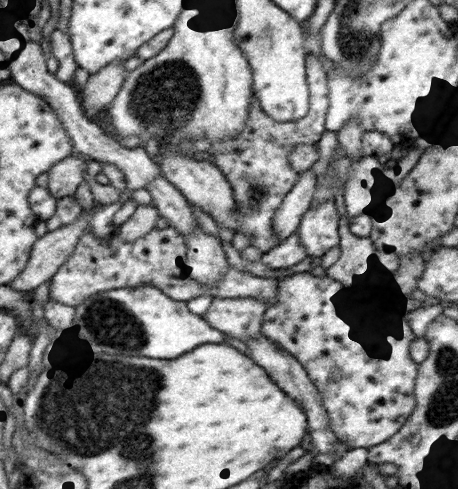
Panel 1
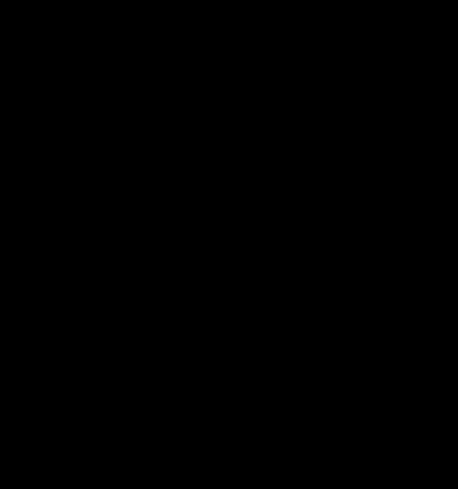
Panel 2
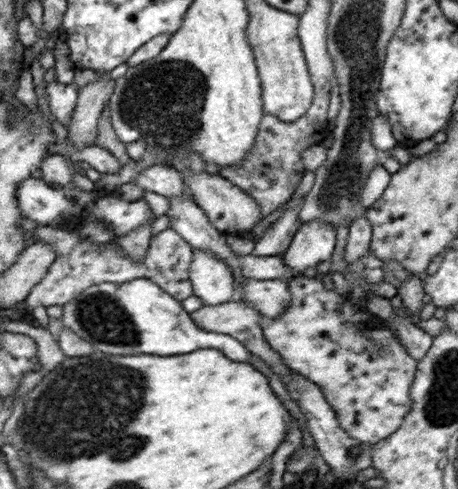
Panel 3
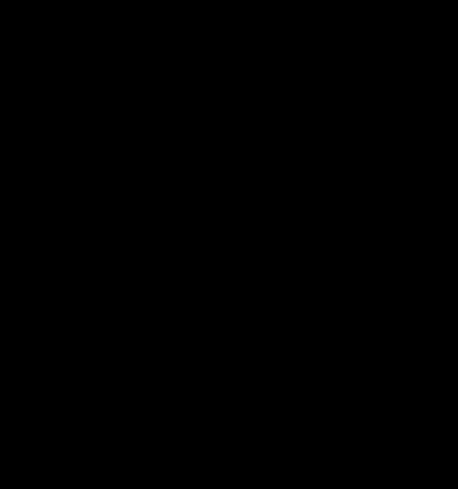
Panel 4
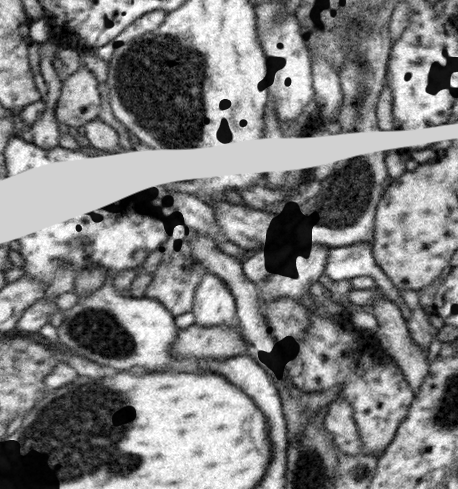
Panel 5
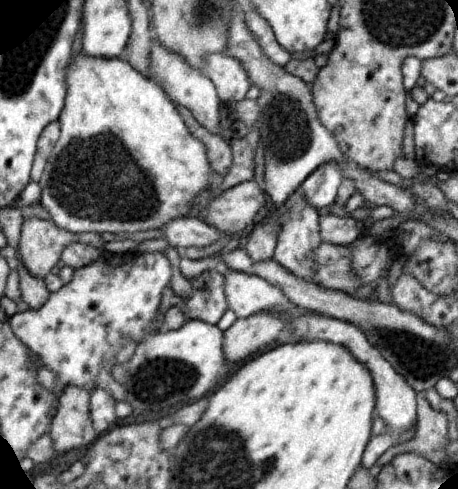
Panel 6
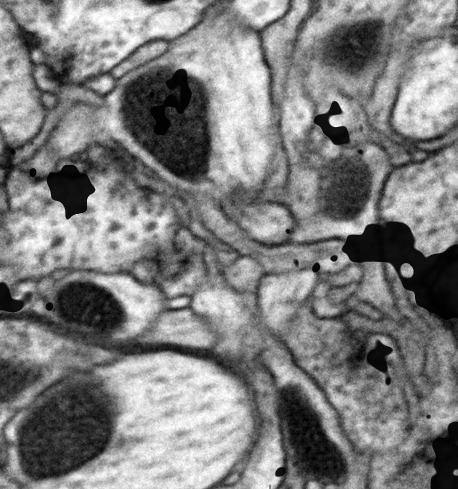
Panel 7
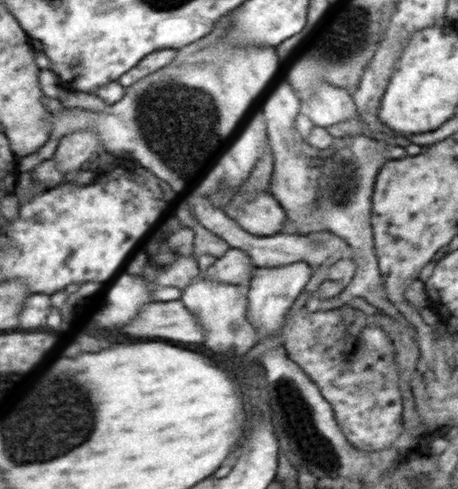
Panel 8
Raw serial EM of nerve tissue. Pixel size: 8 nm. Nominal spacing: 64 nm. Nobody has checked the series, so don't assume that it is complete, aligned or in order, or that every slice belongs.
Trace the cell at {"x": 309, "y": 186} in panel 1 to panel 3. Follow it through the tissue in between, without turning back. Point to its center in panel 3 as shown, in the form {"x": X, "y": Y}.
{"x": 277, "y": 239}

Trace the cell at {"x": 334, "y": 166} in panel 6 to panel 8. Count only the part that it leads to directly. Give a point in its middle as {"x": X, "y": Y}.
{"x": 284, "y": 249}

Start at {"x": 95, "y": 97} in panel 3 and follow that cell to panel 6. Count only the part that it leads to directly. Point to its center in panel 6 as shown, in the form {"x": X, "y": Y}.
{"x": 42, "y": 242}

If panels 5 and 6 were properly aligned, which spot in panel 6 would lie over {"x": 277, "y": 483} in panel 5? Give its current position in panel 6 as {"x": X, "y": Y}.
{"x": 396, "y": 385}

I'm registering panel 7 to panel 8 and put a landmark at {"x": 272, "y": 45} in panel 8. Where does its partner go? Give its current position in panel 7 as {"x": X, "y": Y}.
{"x": 256, "y": 31}

